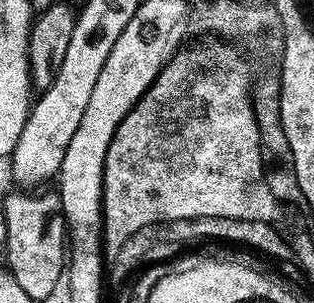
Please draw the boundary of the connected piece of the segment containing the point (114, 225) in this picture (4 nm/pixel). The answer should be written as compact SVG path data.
M218 42L202 43L199 47L183 46L175 51L174 56L164 65L162 72L156 76L149 89L140 97L140 101L136 101L136 105L128 113L130 119L138 119L138 115L150 115L150 119L158 119L158 123L120 121L112 145L108 145L108 157L104 161L104 185L102 186L102 221L104 224L102 242L104 251L119 251L120 245L124 245L126 238L132 237L134 227L142 227L142 223L150 223L150 219L178 219L178 215L218 215L218 211L226 211L226 215L242 215L243 221L254 221L254 211L250 211L250 207L254 207L254 203L262 203L262 199L266 199L266 203L279 203L277 197L268 189L266 175L263 172L258 172L257 165L249 163L246 159L232 164L231 172L224 172L222 179L214 172L214 147L226 147L226 151L230 155L258 155L263 154L264 151L252 102L252 83L246 80L246 75L242 75L242 67L238 67L238 63L234 63L234 59L230 59L230 55L226 55L226 45L223 42Z

